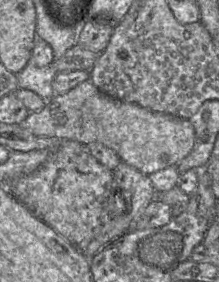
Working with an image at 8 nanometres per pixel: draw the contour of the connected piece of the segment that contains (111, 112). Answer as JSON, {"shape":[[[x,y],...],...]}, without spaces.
{"shape":[[[91,79],[66,93],[54,94],[41,110],[31,112],[19,125],[40,137],[75,140],[84,145],[99,142],[147,176],[177,166],[192,151],[196,138],[188,119],[113,98],[100,91]]]}

